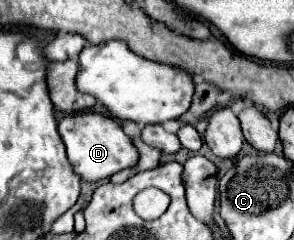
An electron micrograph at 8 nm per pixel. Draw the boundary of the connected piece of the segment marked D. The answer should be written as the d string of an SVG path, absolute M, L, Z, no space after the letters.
M92 112L68 114L58 124L58 132L66 146L68 162L72 164L74 174L78 174L86 182L98 182L110 178L112 174L124 168L132 168L138 160L138 152L132 146L132 140L124 134L122 126L108 116L92 114Z

